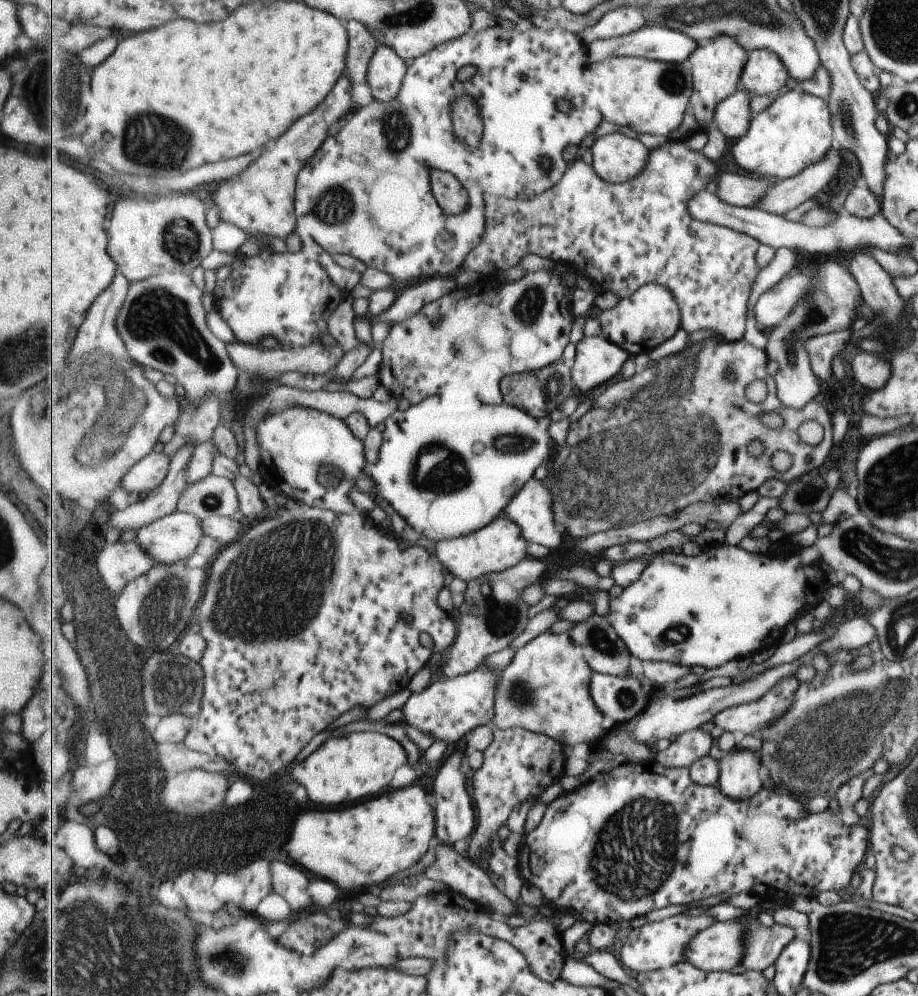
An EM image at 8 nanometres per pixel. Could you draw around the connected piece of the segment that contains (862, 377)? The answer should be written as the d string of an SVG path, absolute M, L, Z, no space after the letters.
M862 351L852 360L852 372L860 384L875 391L890 380L890 362L882 356Z

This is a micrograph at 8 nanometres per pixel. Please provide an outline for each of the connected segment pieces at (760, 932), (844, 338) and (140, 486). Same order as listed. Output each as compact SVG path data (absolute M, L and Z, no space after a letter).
M752 914L746 918L749 933L746 937L748 952L743 966L746 970L765 971L776 965L784 949L796 938L797 932L789 926L766 926Z
M848 328L827 335L816 335L807 340L814 374L825 382L824 384L828 384L828 380L835 378L832 372L832 359L834 354L842 350L850 341L851 333L852 329Z
M153 452L130 471L123 482L123 488L134 498L139 492L152 492L167 479L173 458L166 453Z

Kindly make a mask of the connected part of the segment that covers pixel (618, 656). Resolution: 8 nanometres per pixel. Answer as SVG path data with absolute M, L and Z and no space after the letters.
M594 615L592 618L576 624L568 634L583 648L585 659L591 664L595 672L630 677L632 660L635 656L608 618Z

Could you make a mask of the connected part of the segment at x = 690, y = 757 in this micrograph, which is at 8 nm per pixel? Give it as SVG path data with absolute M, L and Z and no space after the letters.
M702 728L681 734L665 750L657 754L656 762L666 767L690 767L694 761L712 752L714 734Z

